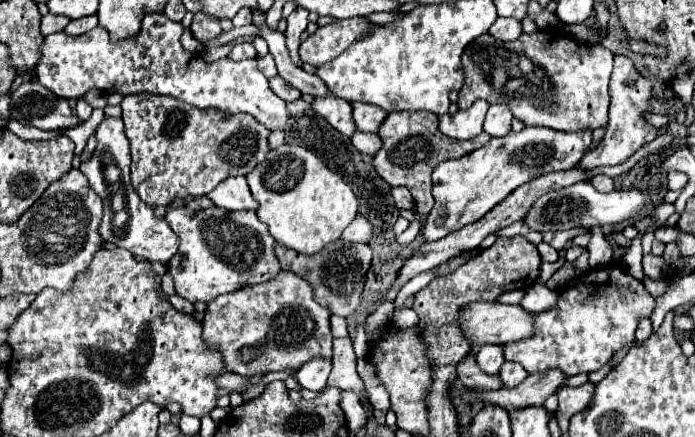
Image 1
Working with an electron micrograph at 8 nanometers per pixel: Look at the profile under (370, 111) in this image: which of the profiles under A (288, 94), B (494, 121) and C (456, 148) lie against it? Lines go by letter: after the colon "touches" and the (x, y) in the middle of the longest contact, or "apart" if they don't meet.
A: apart
B: apart
C: touches (381, 123)

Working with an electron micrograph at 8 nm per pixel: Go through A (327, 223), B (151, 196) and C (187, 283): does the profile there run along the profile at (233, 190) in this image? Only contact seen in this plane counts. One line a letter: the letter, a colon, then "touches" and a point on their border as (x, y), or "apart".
A: touches (251, 193)
B: touches (224, 180)
C: touches (232, 210)

